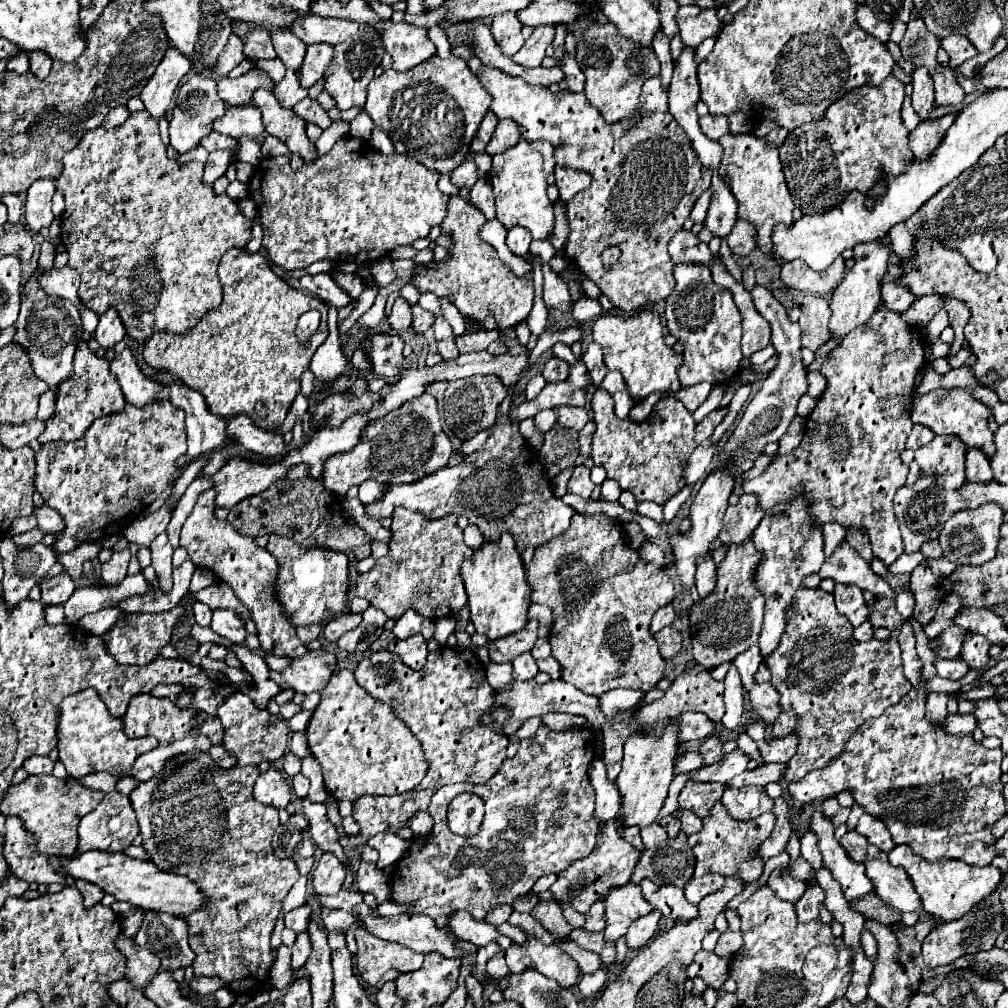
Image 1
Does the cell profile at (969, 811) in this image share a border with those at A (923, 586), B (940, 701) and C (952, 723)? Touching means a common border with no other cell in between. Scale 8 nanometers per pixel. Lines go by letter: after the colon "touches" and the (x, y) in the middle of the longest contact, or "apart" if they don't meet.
A: touches (917, 620)
B: touches (925, 713)
C: touches (954, 735)

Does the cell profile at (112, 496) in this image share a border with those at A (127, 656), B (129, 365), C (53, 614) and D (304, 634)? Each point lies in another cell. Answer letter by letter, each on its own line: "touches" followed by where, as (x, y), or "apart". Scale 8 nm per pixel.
A: apart
B: touches (142, 406)
C: apart
D: apart

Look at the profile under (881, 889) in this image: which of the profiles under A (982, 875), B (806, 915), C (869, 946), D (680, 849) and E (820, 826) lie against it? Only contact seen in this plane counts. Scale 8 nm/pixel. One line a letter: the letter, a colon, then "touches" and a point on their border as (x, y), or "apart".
A: touches (911, 880)
B: apart
C: apart
D: apart
E: touches (869, 877)

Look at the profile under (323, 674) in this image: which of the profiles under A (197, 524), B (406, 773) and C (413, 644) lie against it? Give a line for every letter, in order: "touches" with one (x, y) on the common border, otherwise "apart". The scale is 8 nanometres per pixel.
A: touches (301, 655)
B: touches (328, 682)
C: apart

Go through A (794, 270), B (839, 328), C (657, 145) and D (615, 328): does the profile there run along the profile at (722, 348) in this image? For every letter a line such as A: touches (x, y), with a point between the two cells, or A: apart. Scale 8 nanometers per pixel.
A: apart
B: apart
C: touches (675, 283)
D: touches (677, 373)

